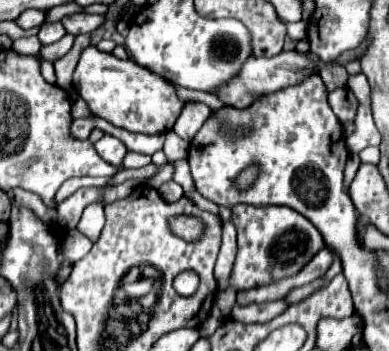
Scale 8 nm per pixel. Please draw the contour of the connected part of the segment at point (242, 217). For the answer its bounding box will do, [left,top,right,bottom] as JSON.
[231,205,325,291]

